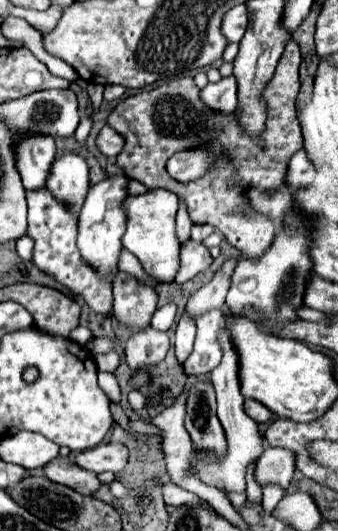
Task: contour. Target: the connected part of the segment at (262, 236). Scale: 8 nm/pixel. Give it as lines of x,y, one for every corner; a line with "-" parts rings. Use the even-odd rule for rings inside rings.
292,39
280,57
268,87
264,87
268,123
260,139
244,139
244,135
240,135
240,123
236,123
236,117
240,117
238,109
232,115
220,115
218,111
204,107
200,89
192,77
174,79
122,99
112,109
112,115
108,115
108,125
112,125
126,139
124,151
118,155
118,165
126,175
144,183
148,189
162,187
182,197
188,205
192,223
208,223
220,229
230,245
242,253
242,257
258,259
276,237
276,225
266,215
252,209
244,191
276,191
286,187
288,161
302,147
302,131
296,117
300,61
300,47
-
208,143
220,143
220,147
224,147
224,155
214,159
204,177
190,183
178,183
168,175
166,161
176,151
184,151
188,147
208,147

